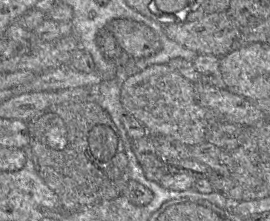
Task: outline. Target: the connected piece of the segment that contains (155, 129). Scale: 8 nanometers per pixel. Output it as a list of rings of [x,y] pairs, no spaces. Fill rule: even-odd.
[[[155,64],[128,76],[121,86],[121,103],[126,114],[135,117],[148,130],[149,136],[171,137],[188,147],[206,142],[210,126],[221,120],[215,114],[202,106],[196,98],[195,84],[183,77],[177,70],[167,64]]]

